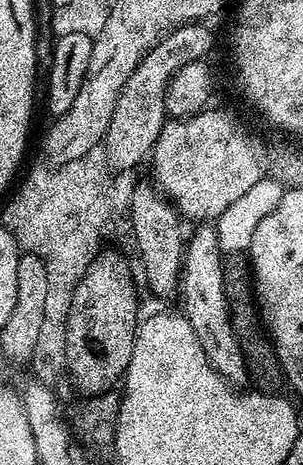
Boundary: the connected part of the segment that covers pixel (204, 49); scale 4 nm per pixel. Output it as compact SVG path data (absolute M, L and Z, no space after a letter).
M198 22L175 27L146 53L125 82L103 141L107 146L106 161L112 171L131 172L127 170L133 169L143 157L146 159L152 153L162 126L167 121L164 98L169 80L185 63L206 59L213 48L215 38L206 26L206 23Z

